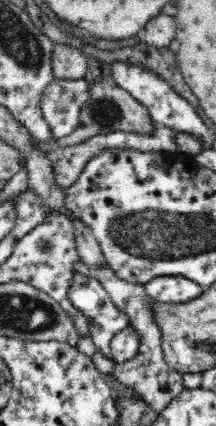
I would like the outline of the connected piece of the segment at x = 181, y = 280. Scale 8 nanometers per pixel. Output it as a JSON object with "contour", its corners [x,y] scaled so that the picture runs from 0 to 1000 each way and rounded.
{"contour":[[[736,648],[662,667],[667,681],[708,709],[861,711],[917,700],[926,671],[847,648]]]}

